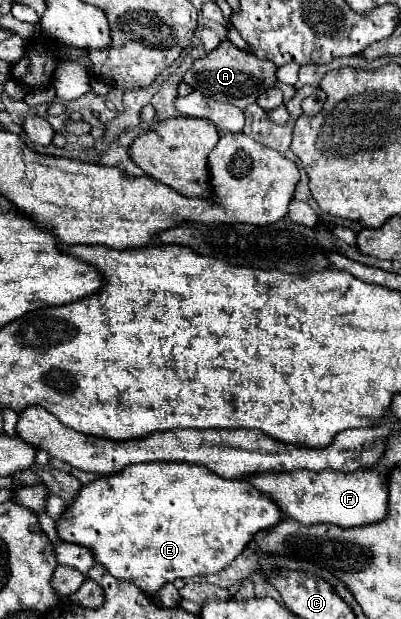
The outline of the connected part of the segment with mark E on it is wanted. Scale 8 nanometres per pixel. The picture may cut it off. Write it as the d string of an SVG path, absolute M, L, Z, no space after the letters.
M144 463L84 485L58 521L58 535L62 541L88 547L108 573L118 579L132 579L152 597L164 583L178 577L222 571L248 547L258 531L266 531L280 521L280 507L244 479L224 479L196 463Z

